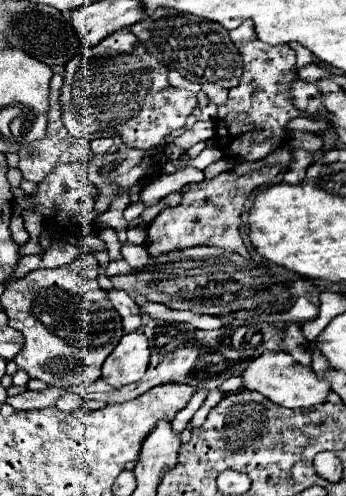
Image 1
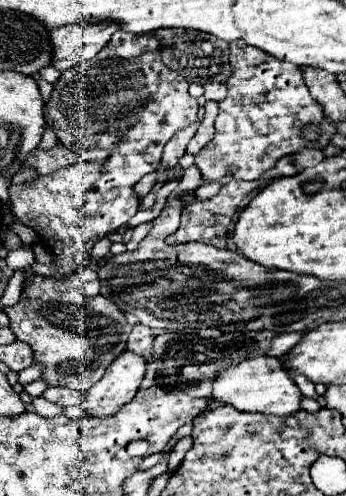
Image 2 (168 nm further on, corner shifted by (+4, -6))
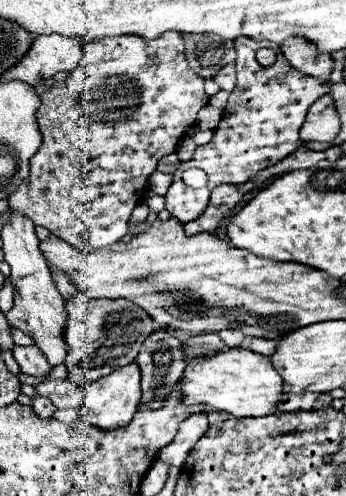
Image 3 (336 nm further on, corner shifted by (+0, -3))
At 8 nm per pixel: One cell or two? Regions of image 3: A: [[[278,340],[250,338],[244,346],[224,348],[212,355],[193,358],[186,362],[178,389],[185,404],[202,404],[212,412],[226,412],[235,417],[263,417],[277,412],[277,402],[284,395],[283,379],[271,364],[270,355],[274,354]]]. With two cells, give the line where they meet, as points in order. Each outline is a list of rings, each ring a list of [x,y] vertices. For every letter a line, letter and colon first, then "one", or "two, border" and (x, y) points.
A: two, border (243, 347), (256, 352), (269, 356)

